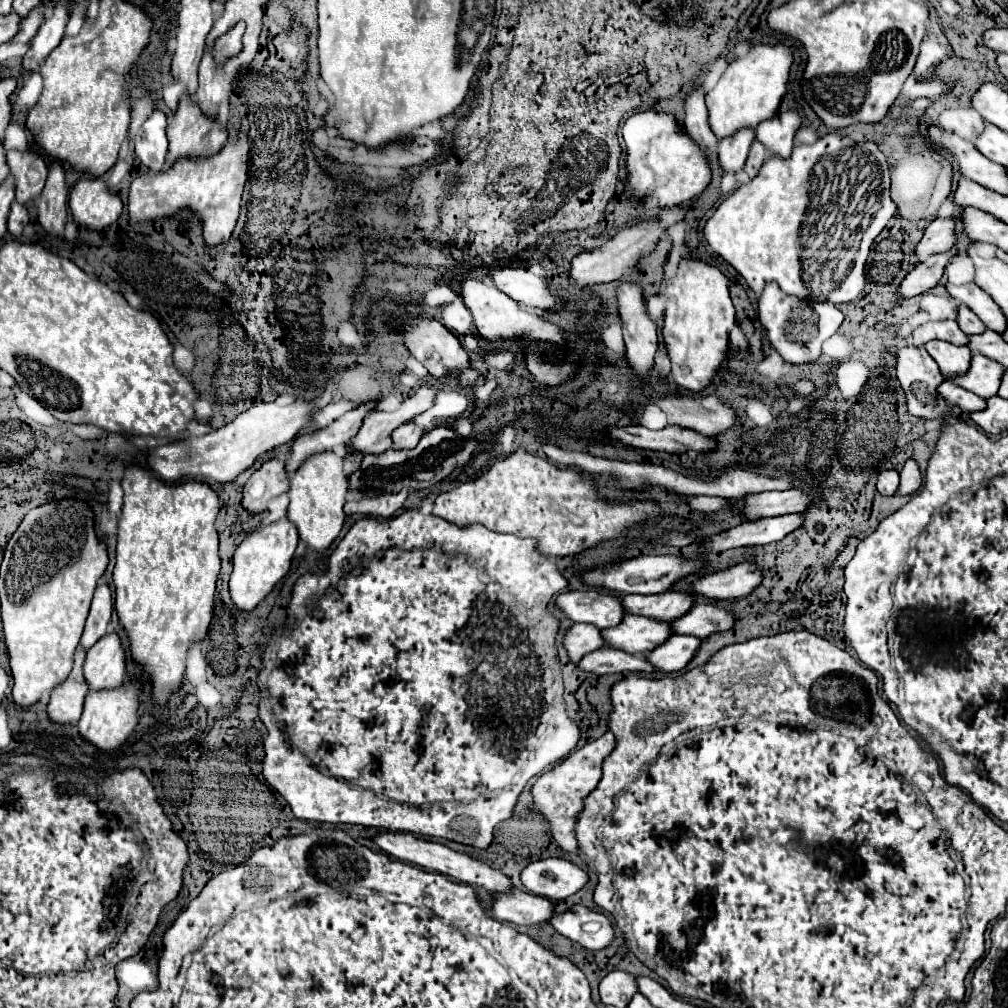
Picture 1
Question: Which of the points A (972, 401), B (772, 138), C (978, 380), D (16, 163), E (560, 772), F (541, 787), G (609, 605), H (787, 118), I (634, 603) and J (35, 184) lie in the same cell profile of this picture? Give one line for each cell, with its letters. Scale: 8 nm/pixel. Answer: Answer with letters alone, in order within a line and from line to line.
A
B H
C
D J
E F
G
I

